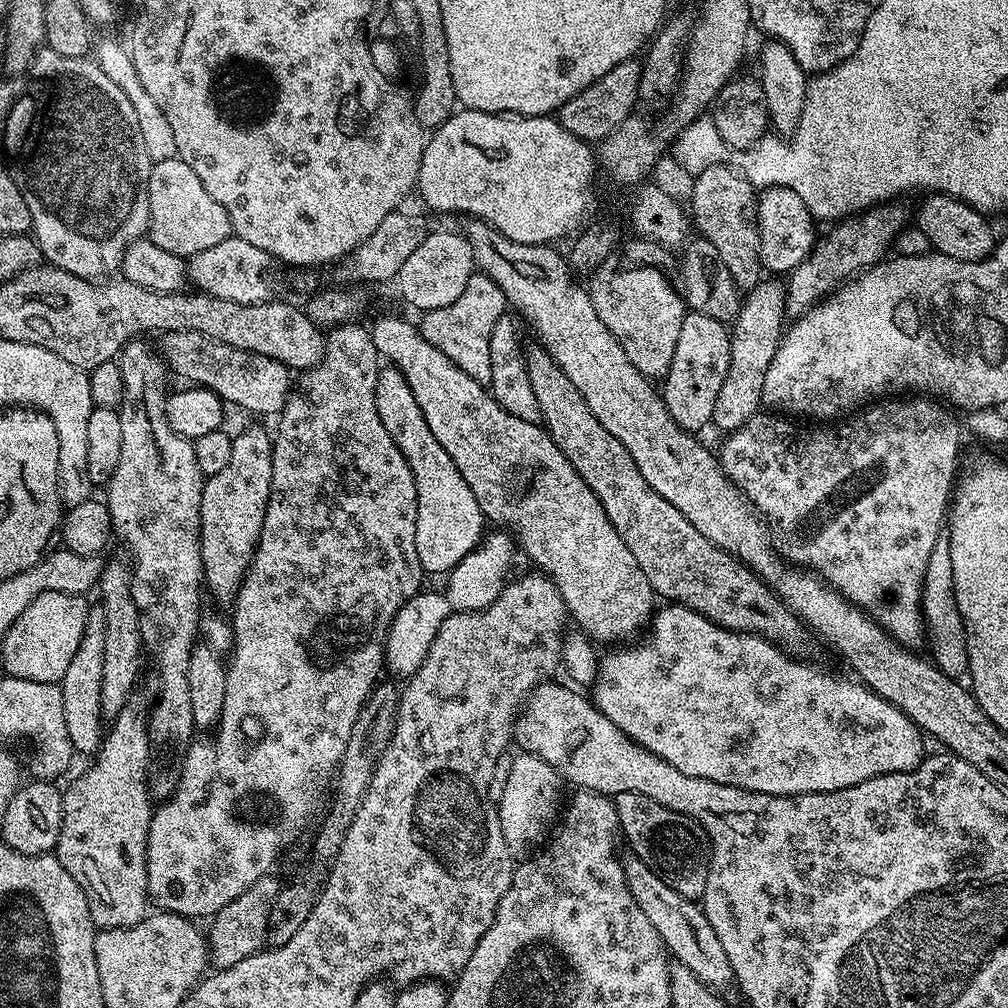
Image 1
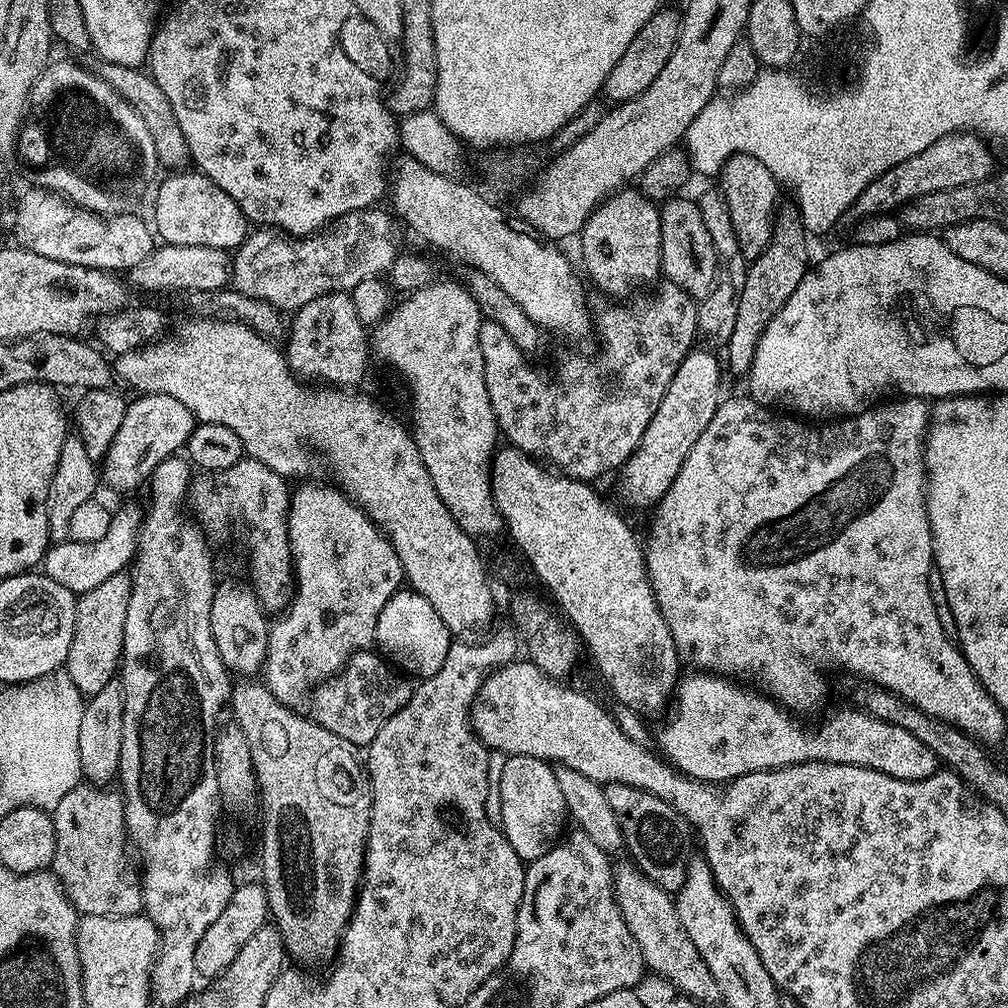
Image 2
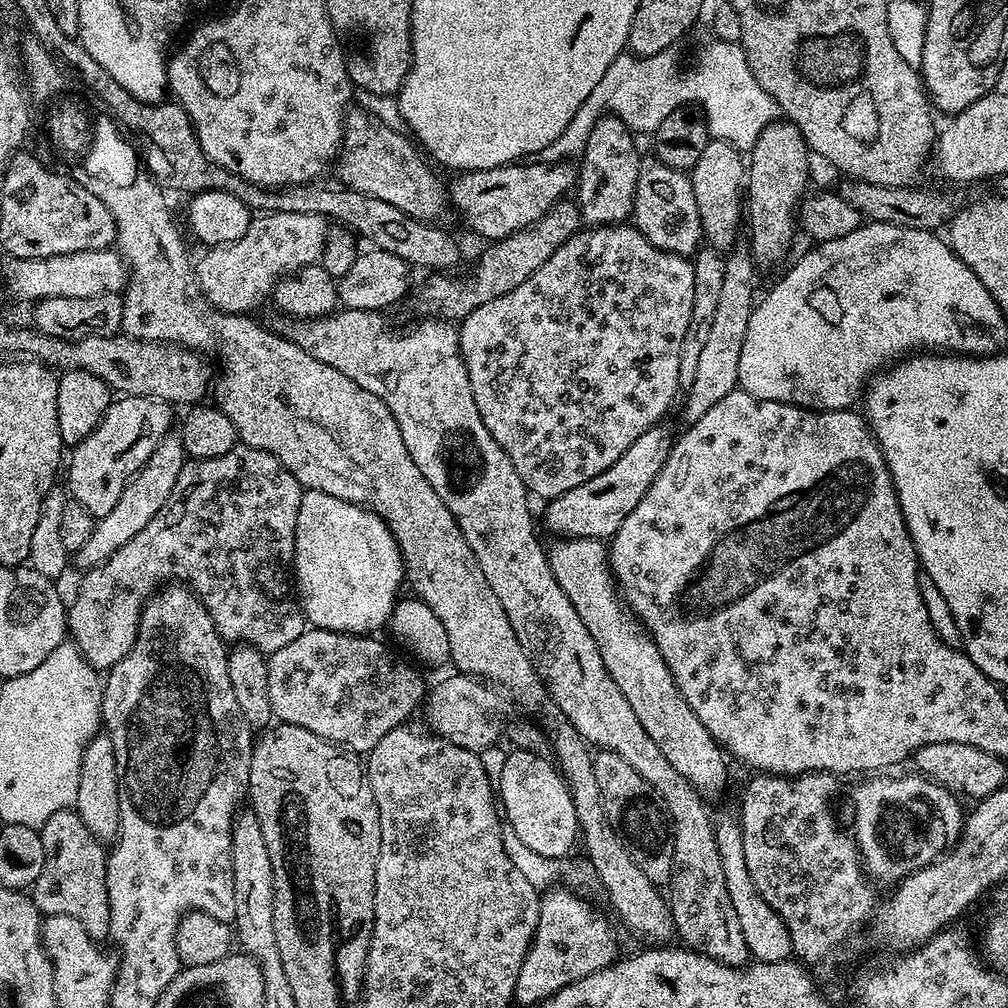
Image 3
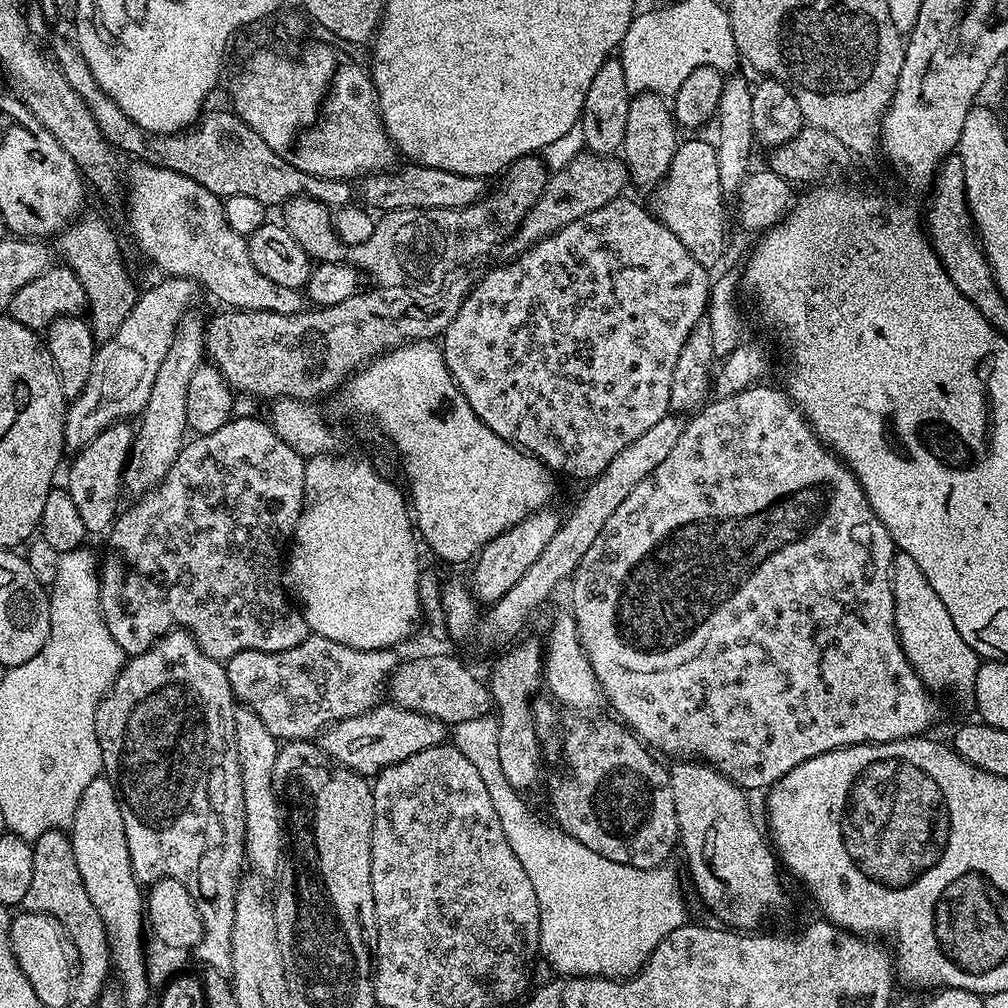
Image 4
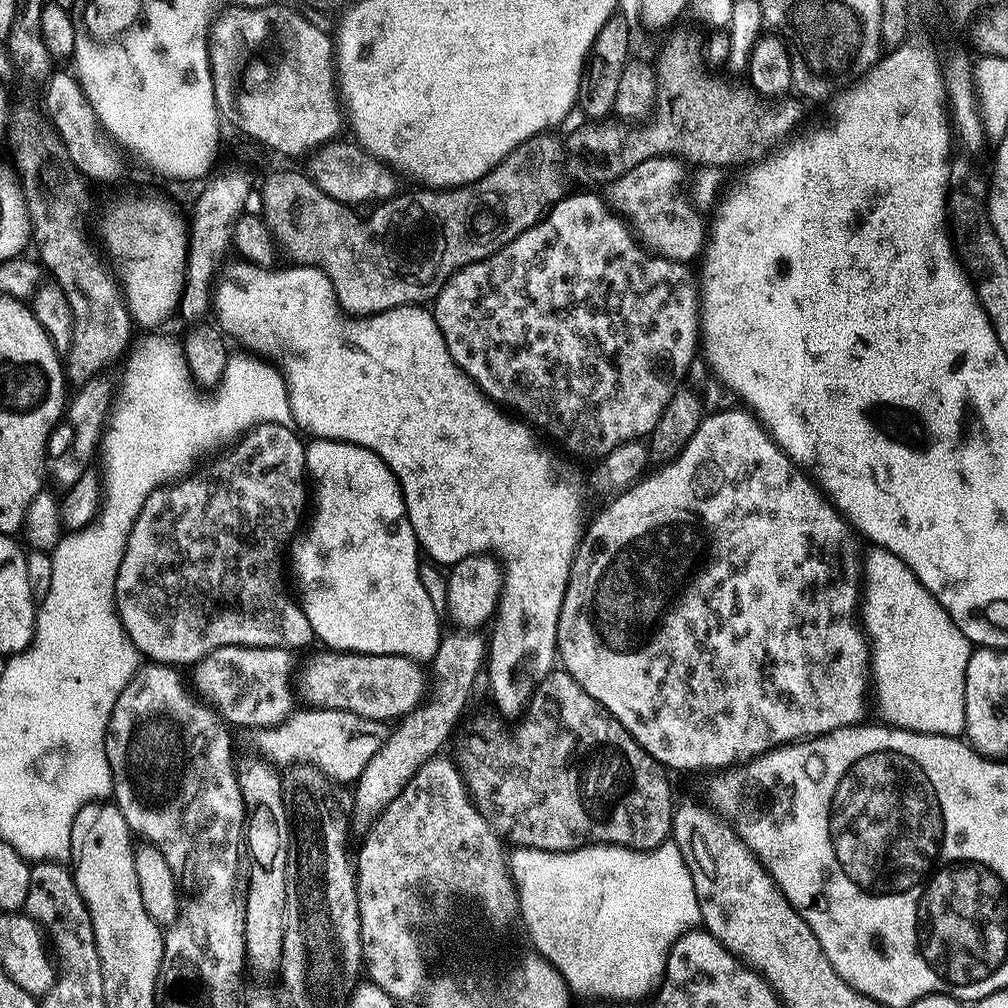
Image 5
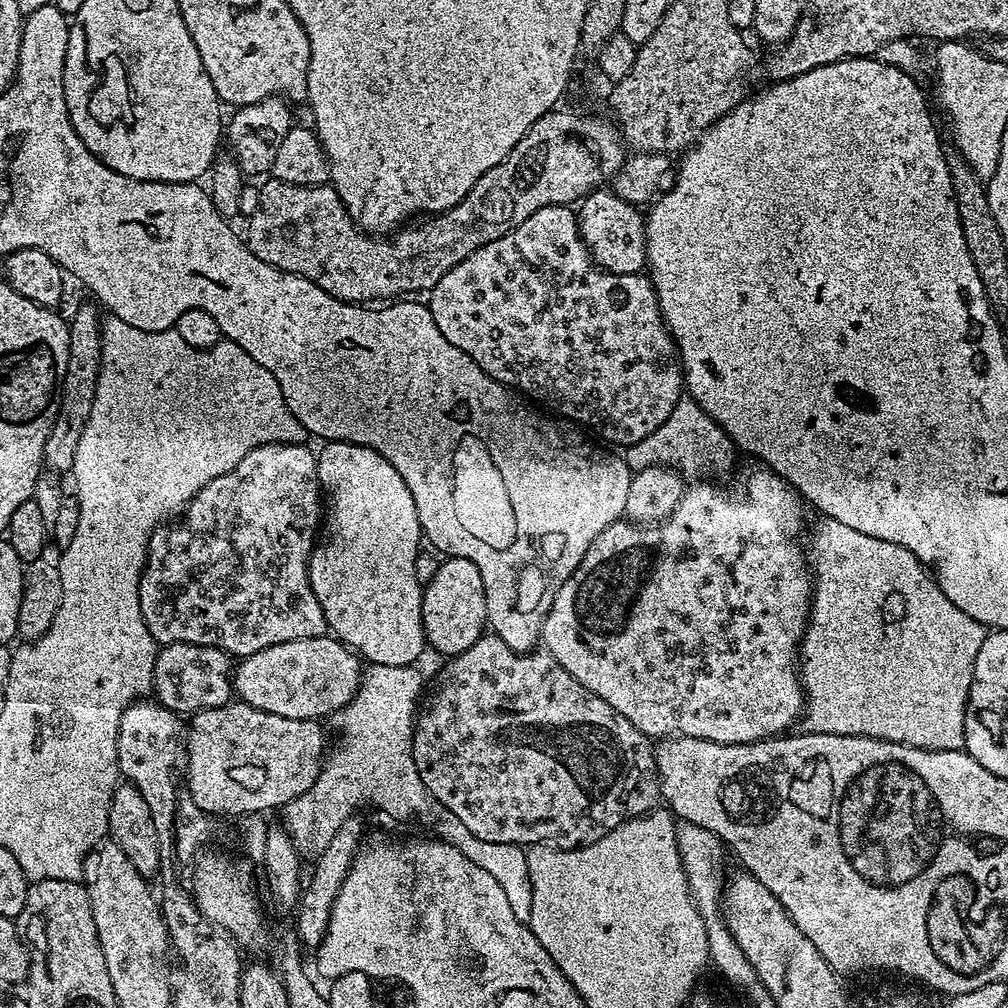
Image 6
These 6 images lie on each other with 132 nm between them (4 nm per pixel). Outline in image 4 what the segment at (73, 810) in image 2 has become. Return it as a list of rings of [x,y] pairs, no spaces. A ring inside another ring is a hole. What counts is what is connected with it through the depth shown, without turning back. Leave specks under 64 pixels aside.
[[[55,828],[46,830],[32,844],[34,854],[34,878],[30,878],[30,890],[26,890],[23,907],[29,912],[45,912],[64,928],[72,945],[76,947],[78,971],[74,976],[74,996],[78,1001],[95,1002],[104,993],[106,981],[114,965],[108,931],[86,892],[82,874],[78,874],[78,862],[74,860],[72,838],[67,831]]]

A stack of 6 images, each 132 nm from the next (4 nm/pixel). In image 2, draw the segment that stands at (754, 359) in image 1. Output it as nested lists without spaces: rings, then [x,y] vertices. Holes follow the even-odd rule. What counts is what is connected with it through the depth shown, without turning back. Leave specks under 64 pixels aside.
[[[792,206],[781,207],[772,226],[772,240],[766,246],[766,250],[762,250],[758,259],[749,263],[746,282],[742,286],[742,294],[738,298],[738,314],[734,318],[734,334],[730,334],[726,345],[726,351],[728,351],[726,368],[727,371],[729,368],[734,375],[740,376],[740,378],[747,377],[754,362],[754,354],[758,350],[758,342],[762,338],[770,318],[774,318],[774,314],[778,314],[778,310],[782,310],[786,298],[790,298],[790,294],[794,294],[794,290],[798,290],[798,282],[802,282],[804,275],[810,271],[807,239],[809,240],[809,237],[805,233],[804,221],[800,219],[799,211]]]

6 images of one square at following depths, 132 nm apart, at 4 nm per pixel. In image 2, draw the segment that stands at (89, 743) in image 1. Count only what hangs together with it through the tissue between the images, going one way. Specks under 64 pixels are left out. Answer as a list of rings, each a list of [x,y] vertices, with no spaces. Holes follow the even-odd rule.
[[[127,571],[114,574],[114,578],[106,578],[106,582],[102,582],[102,586],[94,586],[94,590],[79,593],[74,618],[74,638],[70,642],[66,671],[70,682],[74,682],[74,686],[78,686],[78,690],[86,698],[102,690],[106,679],[104,660],[116,662],[124,655],[126,606],[130,606],[131,593],[132,578]]]

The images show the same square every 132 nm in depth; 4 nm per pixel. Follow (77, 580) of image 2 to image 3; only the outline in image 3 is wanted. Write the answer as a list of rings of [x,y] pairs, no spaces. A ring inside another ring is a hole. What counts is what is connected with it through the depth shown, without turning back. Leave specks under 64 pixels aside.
[[[176,434],[164,436],[162,442],[158,442],[154,454],[150,454],[148,461],[129,480],[126,490],[122,490],[122,498],[118,498],[118,506],[114,506],[110,514],[97,519],[94,534],[87,540],[86,546],[82,546],[82,550],[74,554],[75,567],[77,564],[80,570],[97,568],[110,558],[110,554],[114,554],[114,550],[118,550],[118,546],[126,546],[126,542],[130,542],[130,538],[134,538],[138,530],[143,530],[146,522],[150,522],[150,518],[154,518],[154,514],[162,510],[185,463],[183,439]]]

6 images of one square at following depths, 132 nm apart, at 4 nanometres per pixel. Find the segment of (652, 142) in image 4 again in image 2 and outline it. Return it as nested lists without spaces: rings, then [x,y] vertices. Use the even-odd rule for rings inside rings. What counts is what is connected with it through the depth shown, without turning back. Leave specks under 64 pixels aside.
[[[669,199],[660,208],[660,221],[662,222],[660,270],[671,283],[686,290],[686,294],[690,294],[693,300],[699,302],[707,298],[716,285],[718,275],[716,251],[714,242],[710,242],[710,233],[706,231],[706,225],[702,223],[699,203],[695,199],[678,199]]]

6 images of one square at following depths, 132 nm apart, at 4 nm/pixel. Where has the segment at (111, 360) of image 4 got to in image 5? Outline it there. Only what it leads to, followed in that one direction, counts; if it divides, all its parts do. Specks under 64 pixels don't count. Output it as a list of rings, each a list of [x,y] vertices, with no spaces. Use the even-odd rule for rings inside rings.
[[[97,378],[79,385],[76,397],[66,404],[66,418],[61,419],[48,439],[46,472],[60,490],[74,486],[82,474],[93,467],[98,456],[98,445],[103,428],[114,399],[113,385],[108,385],[104,378]]]

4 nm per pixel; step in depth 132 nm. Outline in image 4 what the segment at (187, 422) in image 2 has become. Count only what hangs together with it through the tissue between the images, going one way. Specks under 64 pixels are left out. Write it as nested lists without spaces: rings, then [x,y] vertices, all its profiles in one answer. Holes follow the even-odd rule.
[[[128,422],[111,424],[109,428],[102,430],[102,434],[98,434],[98,438],[94,438],[94,442],[71,457],[72,465],[68,468],[66,487],[70,498],[74,498],[74,507],[82,518],[82,526],[86,526],[89,534],[107,533],[118,519],[124,470],[128,467],[134,439],[134,428],[130,425]]]

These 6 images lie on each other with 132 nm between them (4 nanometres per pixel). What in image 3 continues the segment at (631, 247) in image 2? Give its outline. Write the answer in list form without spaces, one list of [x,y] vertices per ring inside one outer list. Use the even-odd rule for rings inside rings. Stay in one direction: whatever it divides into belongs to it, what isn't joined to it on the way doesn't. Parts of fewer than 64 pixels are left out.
[[[609,114],[601,116],[600,121],[590,130],[590,138],[586,142],[582,153],[584,169],[581,167],[578,172],[578,207],[583,223],[588,226],[599,226],[613,222],[624,222],[633,215],[636,202],[636,187],[642,167],[642,159],[636,153],[636,140],[632,136],[627,124],[620,119],[619,115]]]

